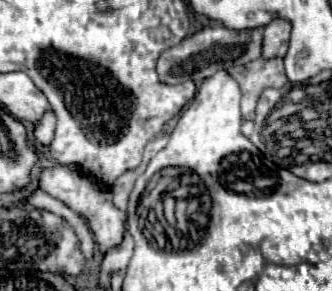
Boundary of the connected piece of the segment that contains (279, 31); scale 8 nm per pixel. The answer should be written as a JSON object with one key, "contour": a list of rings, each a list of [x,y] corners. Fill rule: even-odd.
{"contour":[[[272,20],[262,28],[262,58],[284,58],[290,42],[290,24],[286,20]]]}

